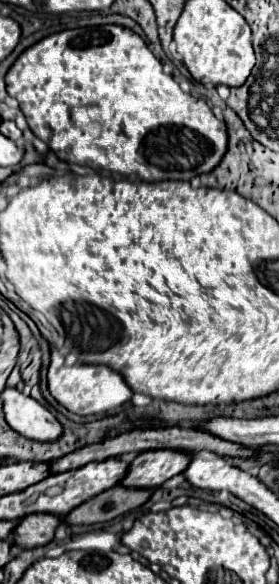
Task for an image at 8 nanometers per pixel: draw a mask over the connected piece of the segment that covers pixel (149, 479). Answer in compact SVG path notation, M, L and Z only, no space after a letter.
M154 449L154 451L138 453L122 485L142 487L142 489L160 487L170 477L182 473L190 461L192 455L182 451L172 451L172 449Z

